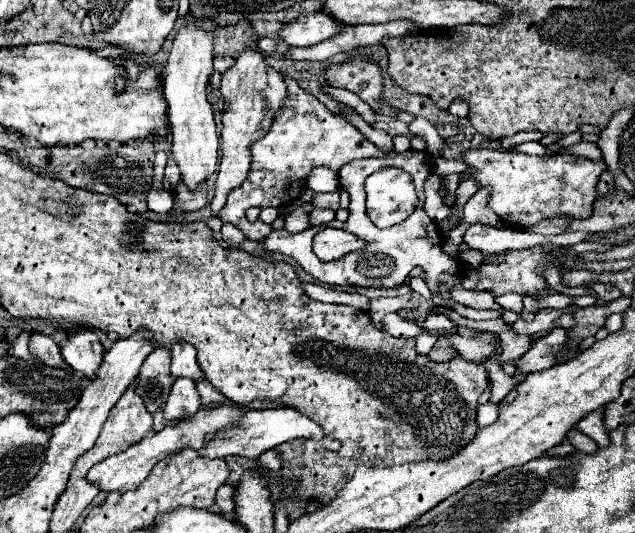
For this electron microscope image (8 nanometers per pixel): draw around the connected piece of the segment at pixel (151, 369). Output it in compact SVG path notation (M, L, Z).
M157 345L155 351L145 359L135 379L137 395L145 399L145 407L149 413L155 413L157 409L161 409L169 397L171 385L175 381L175 377L169 371L169 361L171 361L169 349Z

